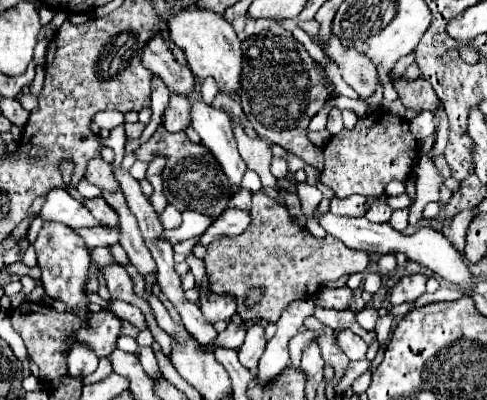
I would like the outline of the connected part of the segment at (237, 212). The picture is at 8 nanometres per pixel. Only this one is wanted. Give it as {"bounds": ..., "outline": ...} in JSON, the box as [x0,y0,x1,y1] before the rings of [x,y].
{"bounds":[198,207,250,245],"outline":[[[228,207],[208,229],[206,233],[200,237],[198,243],[202,245],[210,245],[214,239],[220,237],[236,237],[240,233],[244,233],[250,225],[250,213],[242,211],[238,207]]]}

